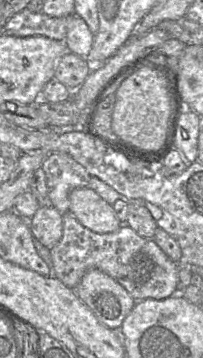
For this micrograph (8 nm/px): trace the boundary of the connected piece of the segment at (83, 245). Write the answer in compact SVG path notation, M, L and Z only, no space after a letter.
M71 212L64 213L62 216L62 237L50 249L50 254L53 263L53 276L58 278L64 285L76 289L86 271L98 269L120 283L136 301L147 298L162 300L179 294L177 292L178 263L172 261L156 244L154 239L146 239L139 236L127 224L122 224L115 232L95 233L84 227Z

